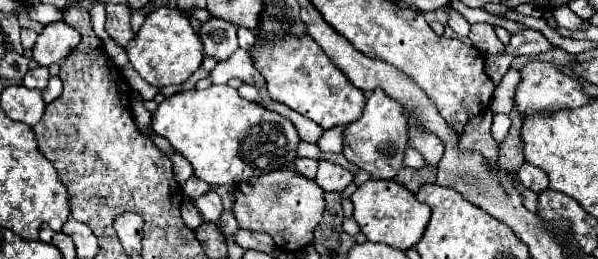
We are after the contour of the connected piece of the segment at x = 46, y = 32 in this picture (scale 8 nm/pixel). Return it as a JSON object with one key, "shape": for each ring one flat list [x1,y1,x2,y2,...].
{"shape":[[59,21,43,27,31,51,39,65,49,67,51,63,61,63,77,45,79,33,73,27,67,27,67,23]]}

